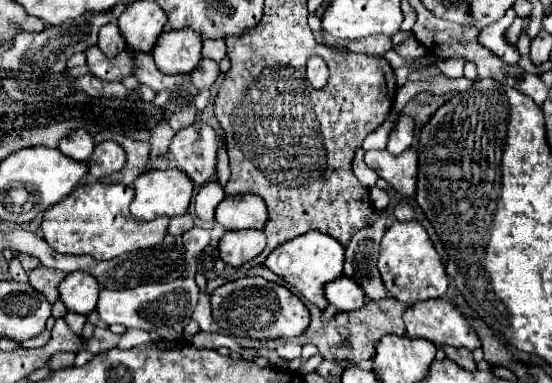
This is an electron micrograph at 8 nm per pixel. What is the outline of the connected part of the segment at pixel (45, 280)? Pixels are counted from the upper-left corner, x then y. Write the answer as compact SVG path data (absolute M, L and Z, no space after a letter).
M37 267L29 273L29 283L35 291L39 291L41 295L45 295L45 299L49 303L55 303L59 293L57 293L57 285L63 281L67 273L63 271L55 271L55 269L47 269L47 267Z

